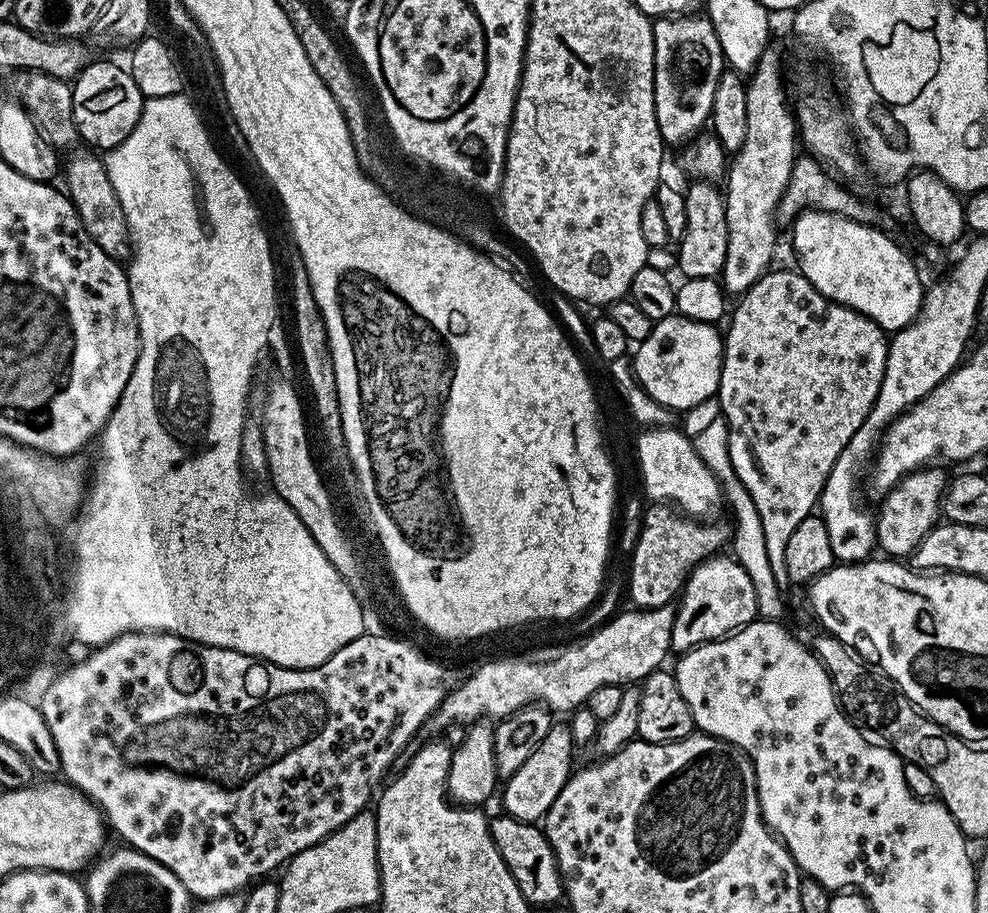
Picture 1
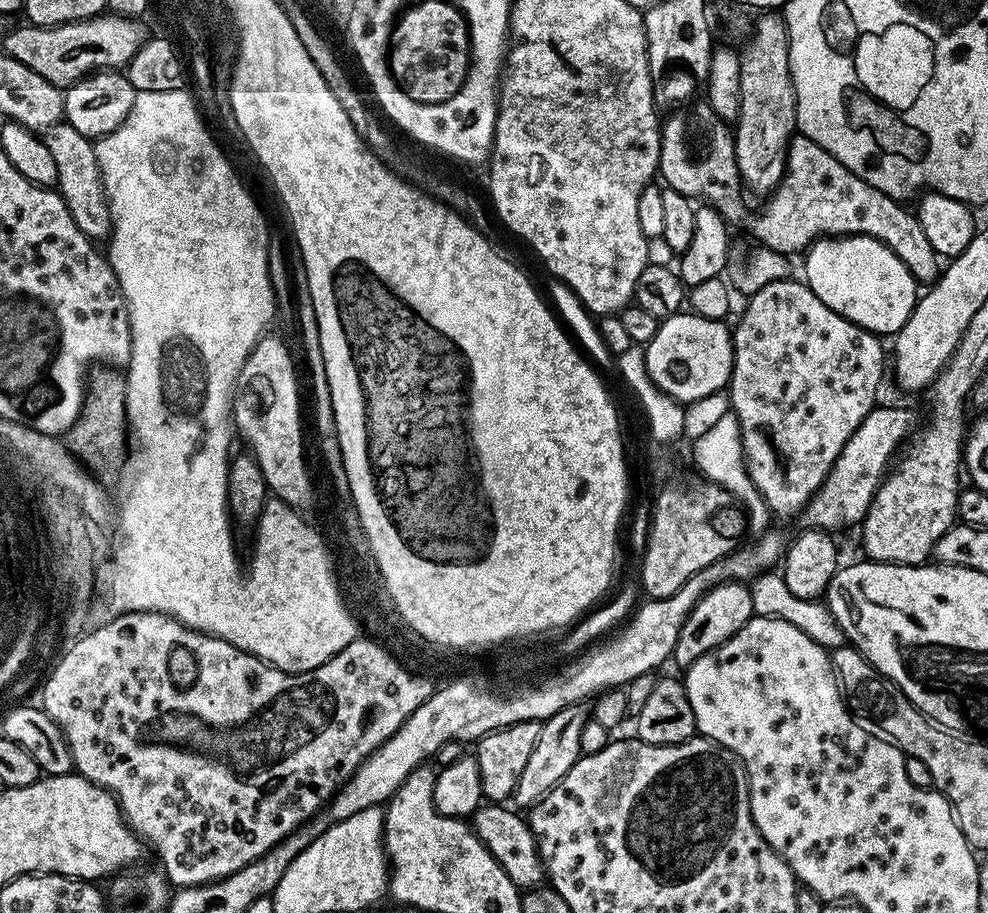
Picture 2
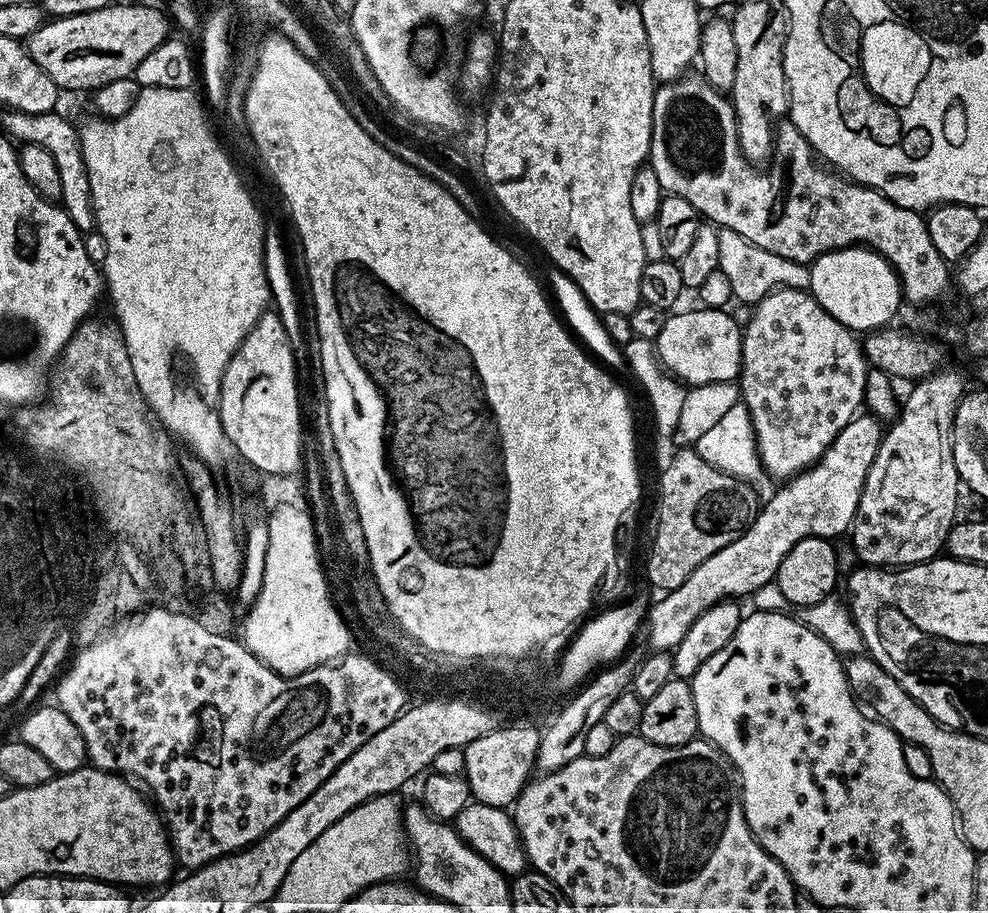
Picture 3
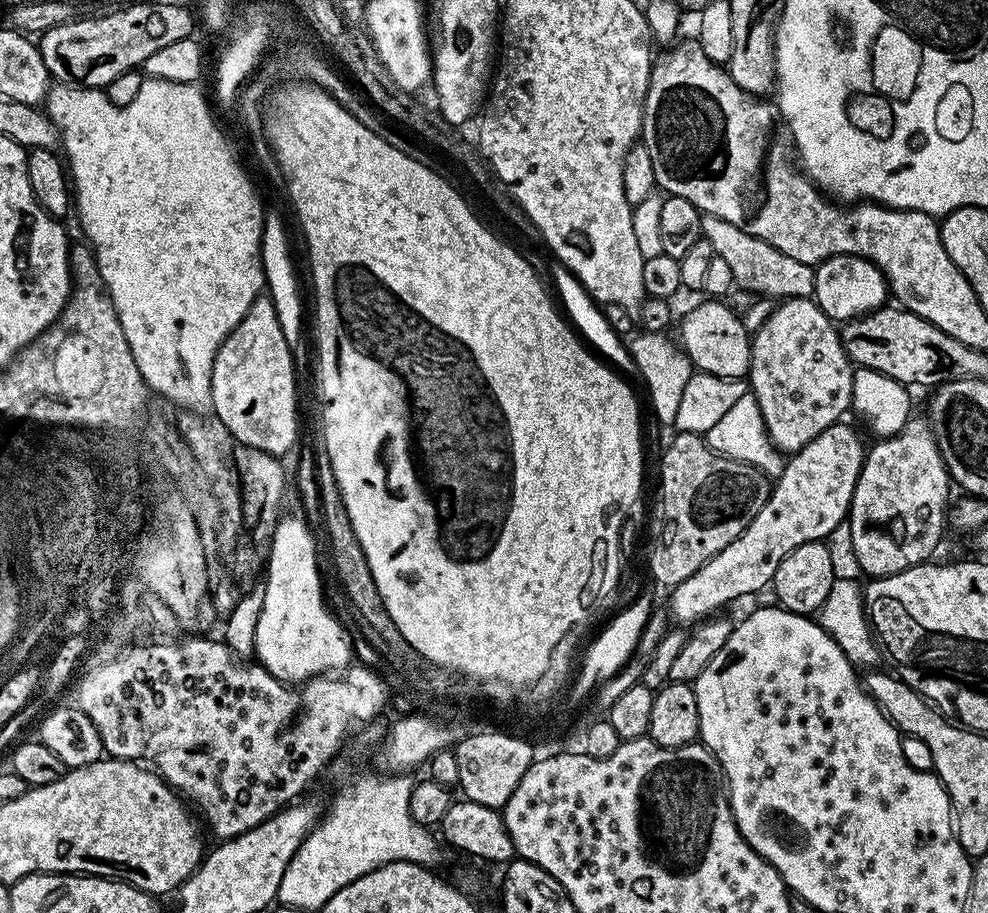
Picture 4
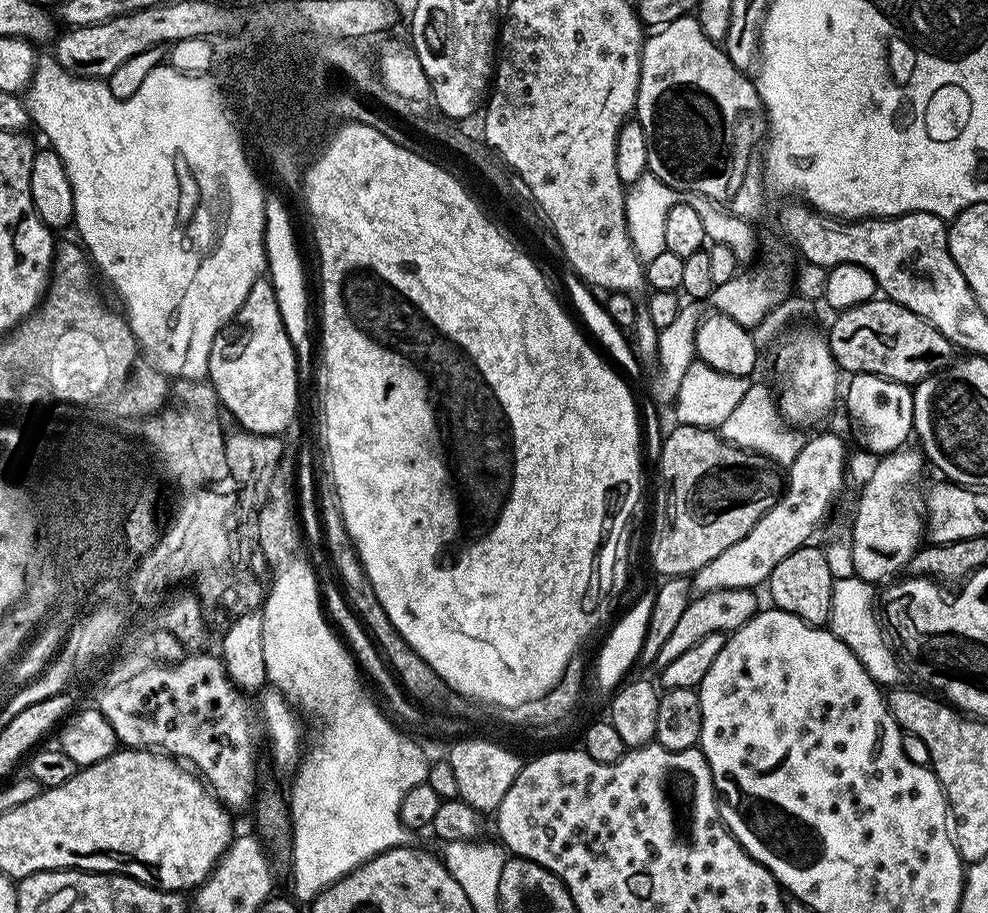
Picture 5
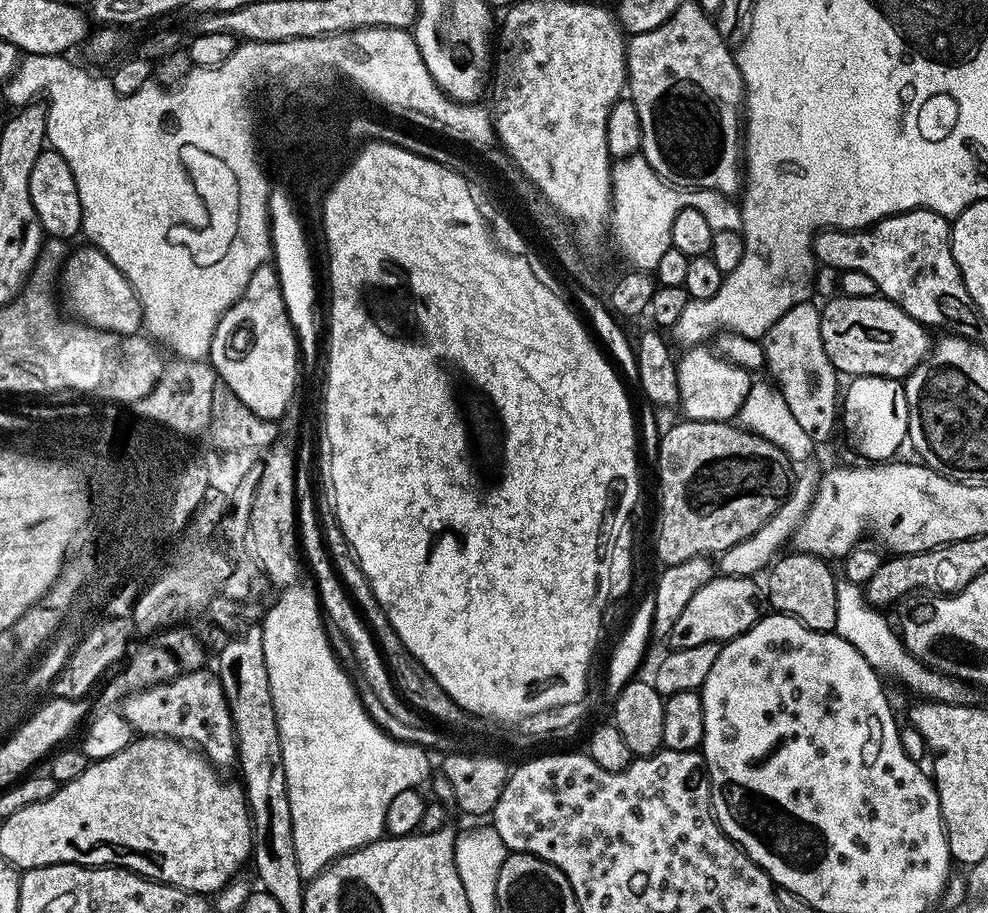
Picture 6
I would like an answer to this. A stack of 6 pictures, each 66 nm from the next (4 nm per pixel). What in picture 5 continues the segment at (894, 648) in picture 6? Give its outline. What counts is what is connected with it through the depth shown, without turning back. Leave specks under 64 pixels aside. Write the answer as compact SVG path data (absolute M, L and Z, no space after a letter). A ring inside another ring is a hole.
M856 575L833 580L830 618L827 627L852 651L854 658L862 662L866 674L870 674L873 682L881 686L896 686L903 681L900 679L906 676L906 672L878 619L877 605L876 608L872 605L872 590L874 588L871 583L863 581Z

